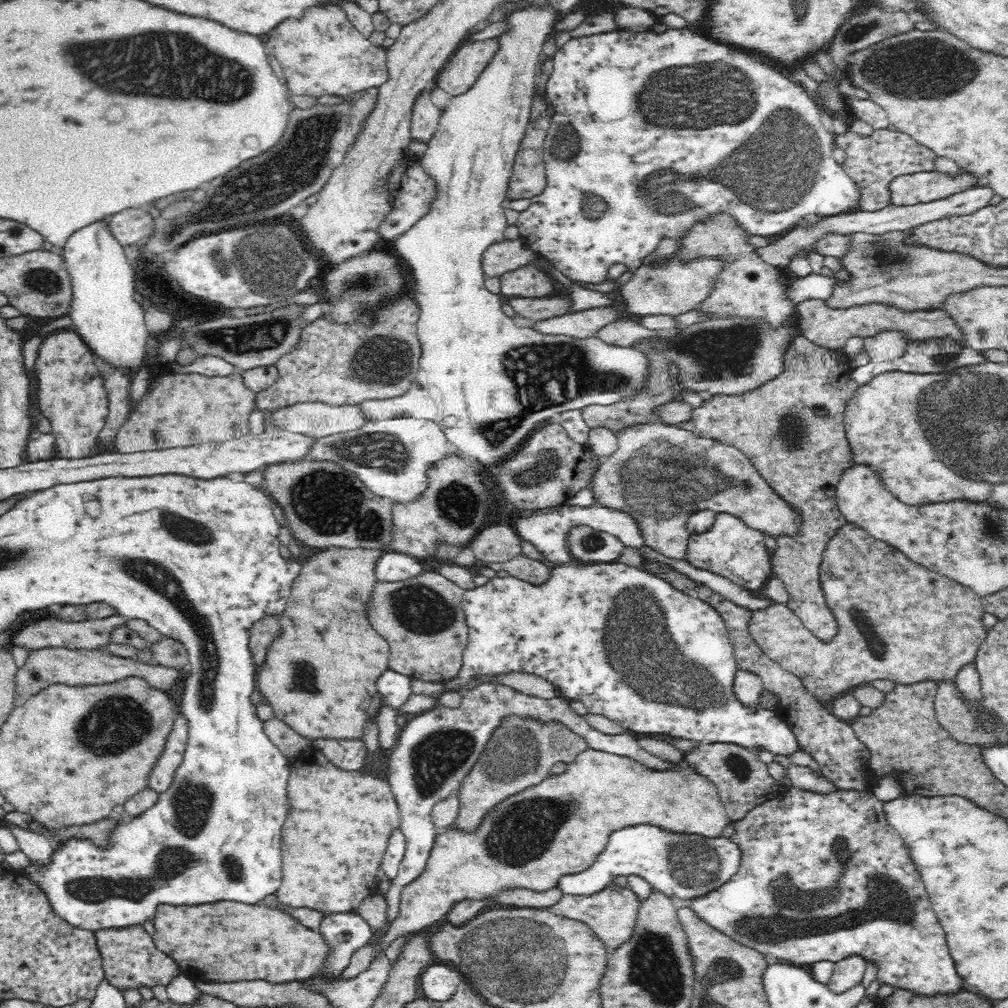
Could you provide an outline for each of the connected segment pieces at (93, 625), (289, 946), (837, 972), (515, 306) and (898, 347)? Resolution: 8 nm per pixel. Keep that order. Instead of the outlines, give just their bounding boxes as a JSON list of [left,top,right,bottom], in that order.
[[12,614,128,649],[151,903,332,985],[829,953,868,996],[500,295,570,322],[863,332,906,363]]

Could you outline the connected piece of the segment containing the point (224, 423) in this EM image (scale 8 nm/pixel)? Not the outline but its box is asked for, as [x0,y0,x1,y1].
[113,337,259,454]

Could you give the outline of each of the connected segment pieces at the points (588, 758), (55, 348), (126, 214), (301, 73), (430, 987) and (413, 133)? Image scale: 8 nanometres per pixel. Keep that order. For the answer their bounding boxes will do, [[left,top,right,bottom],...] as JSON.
[[384,747,730,948],[36,330,108,459],[109,208,157,246],[264,6,390,98],[419,962,462,1002],[410,92,442,146]]

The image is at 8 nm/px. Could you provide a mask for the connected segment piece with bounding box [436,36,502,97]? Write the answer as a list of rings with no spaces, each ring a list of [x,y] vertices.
[[[502,37],[467,40],[440,71],[436,85],[453,97],[470,89],[481,72],[496,58],[502,48]]]

